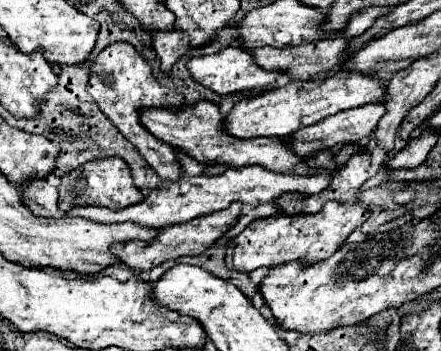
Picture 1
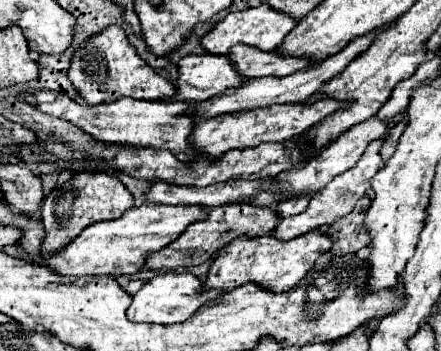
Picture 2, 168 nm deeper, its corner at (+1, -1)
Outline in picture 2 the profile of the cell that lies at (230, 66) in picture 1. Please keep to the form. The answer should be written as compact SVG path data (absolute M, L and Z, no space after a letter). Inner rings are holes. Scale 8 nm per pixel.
M188 54L178 64L178 86L176 94L172 98L162 100L178 100L178 102L202 102L216 94L222 94L226 88L238 88L244 80L234 70L234 64L228 60L228 56L214 56L214 54Z

